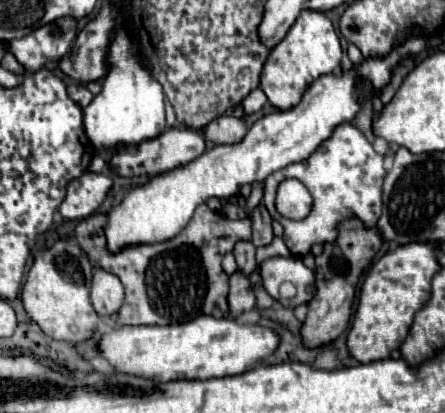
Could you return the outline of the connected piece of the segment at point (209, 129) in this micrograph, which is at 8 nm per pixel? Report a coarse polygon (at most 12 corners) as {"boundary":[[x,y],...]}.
{"boundary":[[219,116],[205,126],[205,140],[235,144],[247,134],[243,120]]}

